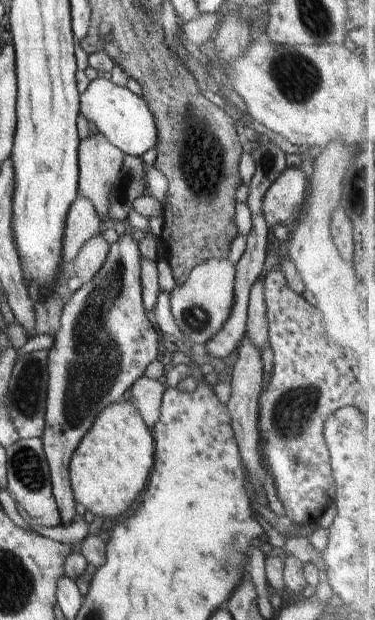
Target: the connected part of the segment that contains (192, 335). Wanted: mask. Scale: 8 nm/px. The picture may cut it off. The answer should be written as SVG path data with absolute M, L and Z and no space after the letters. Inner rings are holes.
M209 259L195 267L188 279L170 293L170 311L176 325L190 343L206 344L230 317L234 303L236 266L230 259Z

